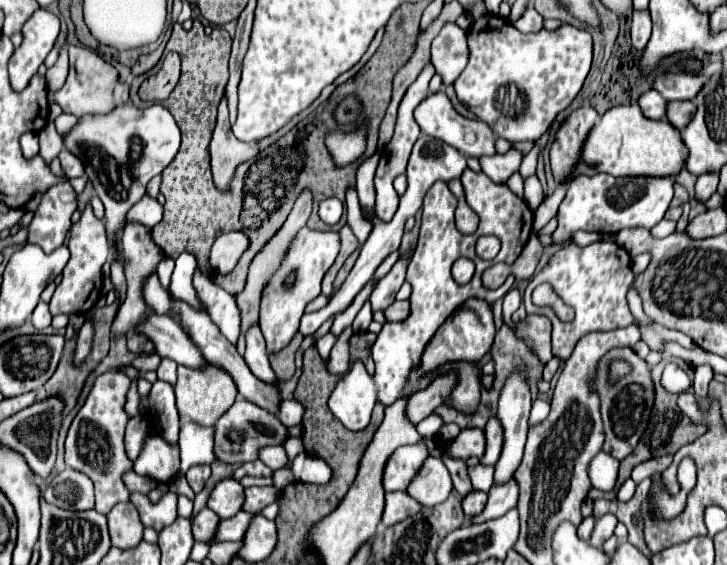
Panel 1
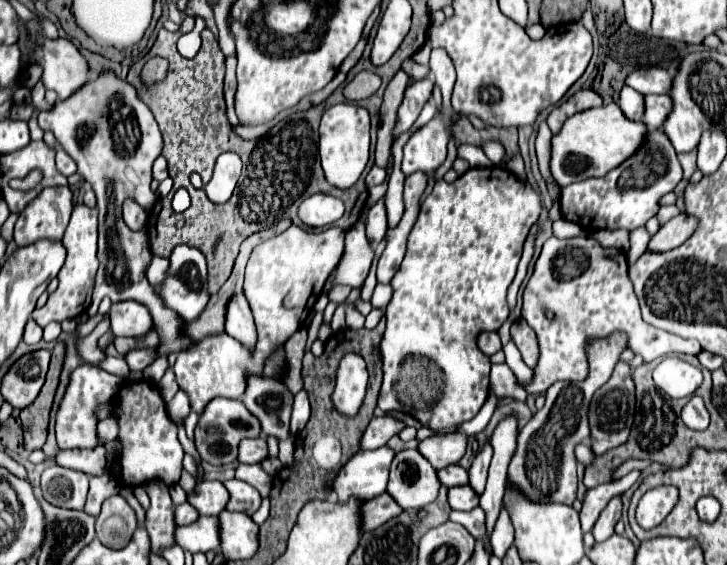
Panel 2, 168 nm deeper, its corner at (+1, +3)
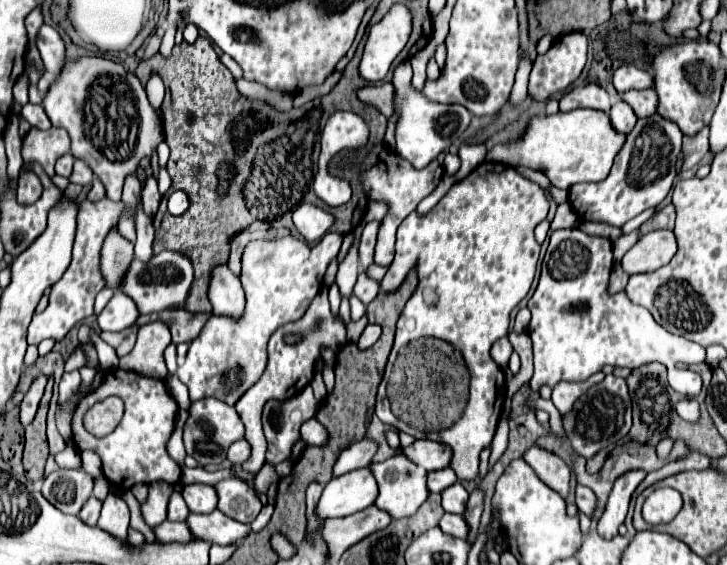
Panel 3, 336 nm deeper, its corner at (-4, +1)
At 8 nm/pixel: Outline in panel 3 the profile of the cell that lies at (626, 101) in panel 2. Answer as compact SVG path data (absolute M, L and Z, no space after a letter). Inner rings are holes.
M617 100L613 104L613 108L609 110L609 118L611 118L611 126L615 126L615 130L619 130L623 134L627 134L637 122L635 112L623 100Z

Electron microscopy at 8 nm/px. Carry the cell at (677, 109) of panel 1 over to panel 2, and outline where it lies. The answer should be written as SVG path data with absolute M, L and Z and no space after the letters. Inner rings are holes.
M650 94L650 96L646 96L646 112L644 112L642 122L648 124L648 128L662 130L662 124L666 122L666 116L670 116L670 108L672 108L670 96Z

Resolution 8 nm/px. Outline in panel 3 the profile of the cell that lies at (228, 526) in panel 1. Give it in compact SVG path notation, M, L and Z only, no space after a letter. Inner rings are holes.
M165 520L159 526L155 526L153 532L159 542L189 542L189 540L193 540L193 534L189 532L185 522Z

